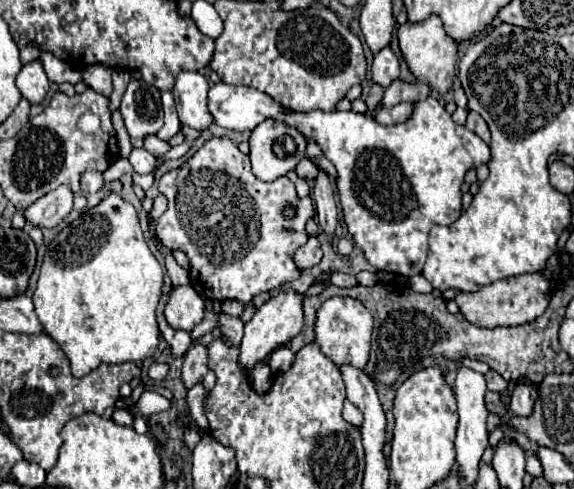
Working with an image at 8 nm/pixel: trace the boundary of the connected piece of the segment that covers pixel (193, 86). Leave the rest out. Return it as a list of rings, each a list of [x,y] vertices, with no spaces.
[[[182,71],[176,77],[176,85],[172,93],[174,93],[180,123],[190,125],[198,131],[206,129],[212,123],[212,115],[206,109],[208,81],[204,79],[204,75],[196,71]]]

